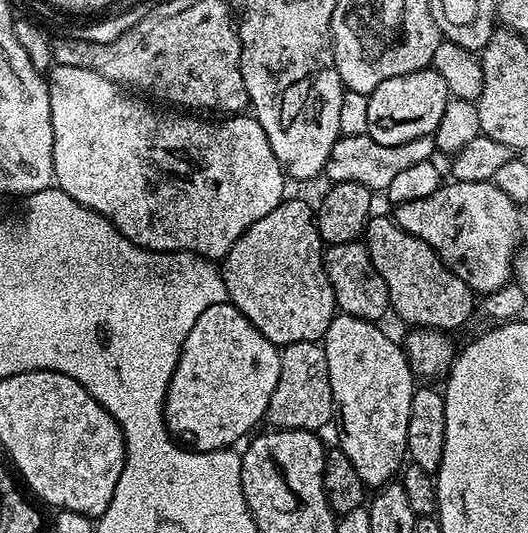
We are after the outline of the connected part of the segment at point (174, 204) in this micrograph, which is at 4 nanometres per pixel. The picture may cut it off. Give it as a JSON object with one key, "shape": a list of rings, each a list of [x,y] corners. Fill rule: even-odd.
{"shape":[[[56,64],[50,70],[46,78],[47,90],[49,91],[49,107],[51,108],[51,118],[53,119],[53,167],[55,168],[54,184],[65,191],[77,203],[97,211],[105,219],[109,219],[115,224],[115,228],[121,231],[135,245],[140,245],[143,249],[156,249],[162,253],[174,253],[182,251],[184,253],[197,253],[209,261],[218,262],[226,257],[228,251],[241,239],[241,235],[257,219],[265,219],[269,211],[273,211],[285,200],[283,193],[283,181],[285,174],[279,165],[277,155],[273,155],[273,147],[261,127],[261,123],[256,121],[251,115],[231,115],[220,125],[214,125],[211,121],[202,121],[199,115],[184,115],[179,111],[167,111],[162,113],[154,104],[124,91],[114,81],[110,81],[106,75],[97,69],[86,69],[85,67],[63,66]]]}

